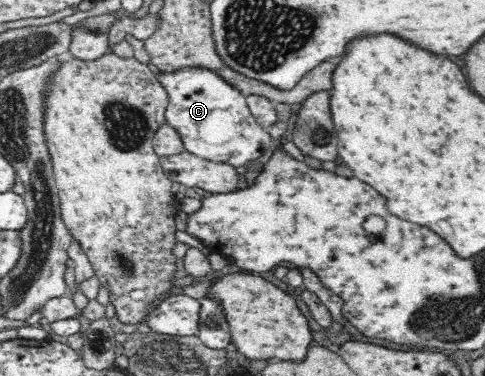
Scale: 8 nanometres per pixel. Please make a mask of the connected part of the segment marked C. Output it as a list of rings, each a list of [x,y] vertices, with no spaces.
[[[181,67],[175,71],[159,71],[155,78],[167,90],[167,107],[165,107],[165,124],[179,134],[185,150],[192,155],[216,163],[229,163],[233,167],[247,165],[271,149],[273,138],[268,129],[261,127],[246,102],[242,91],[227,83],[215,70],[208,67]]]

